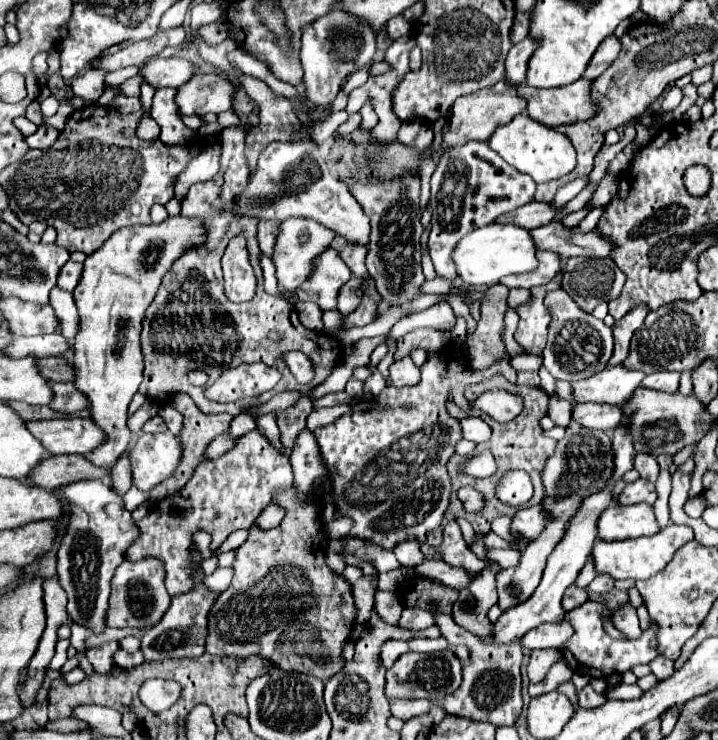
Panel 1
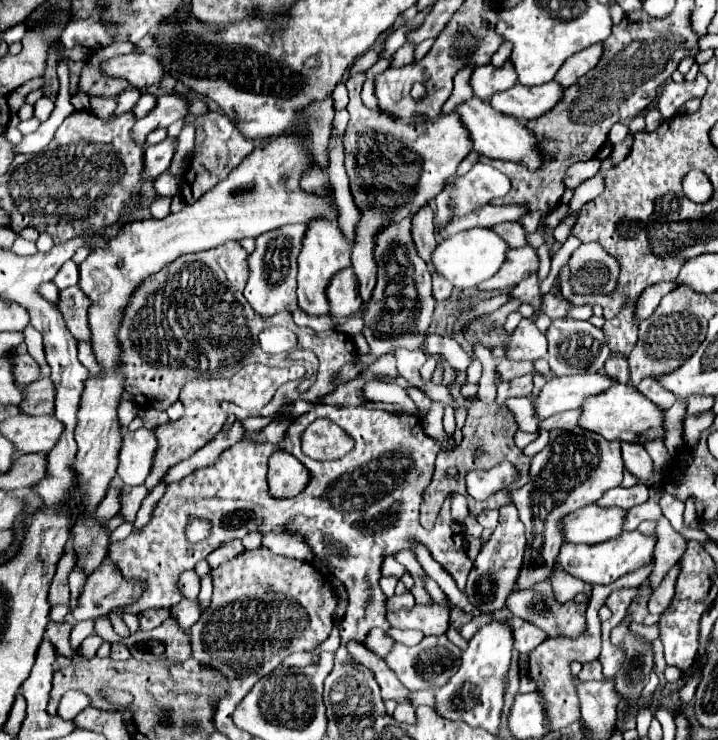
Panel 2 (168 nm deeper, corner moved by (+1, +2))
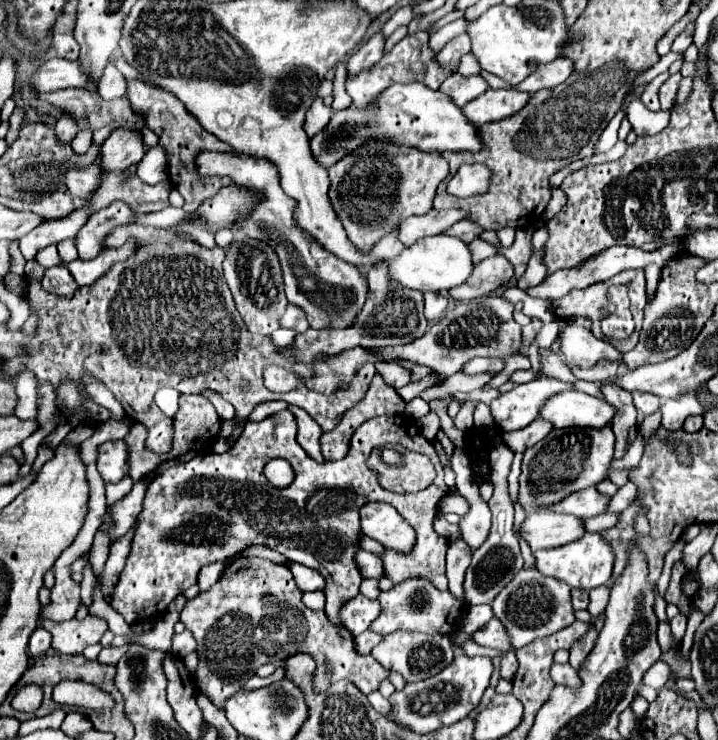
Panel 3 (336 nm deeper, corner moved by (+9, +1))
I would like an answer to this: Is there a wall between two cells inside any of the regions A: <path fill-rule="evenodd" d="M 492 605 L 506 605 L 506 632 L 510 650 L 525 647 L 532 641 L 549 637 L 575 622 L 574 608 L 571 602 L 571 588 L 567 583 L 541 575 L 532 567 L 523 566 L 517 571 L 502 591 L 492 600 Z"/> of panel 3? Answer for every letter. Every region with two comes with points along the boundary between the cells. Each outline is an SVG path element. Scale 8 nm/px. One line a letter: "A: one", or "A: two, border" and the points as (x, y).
A: one

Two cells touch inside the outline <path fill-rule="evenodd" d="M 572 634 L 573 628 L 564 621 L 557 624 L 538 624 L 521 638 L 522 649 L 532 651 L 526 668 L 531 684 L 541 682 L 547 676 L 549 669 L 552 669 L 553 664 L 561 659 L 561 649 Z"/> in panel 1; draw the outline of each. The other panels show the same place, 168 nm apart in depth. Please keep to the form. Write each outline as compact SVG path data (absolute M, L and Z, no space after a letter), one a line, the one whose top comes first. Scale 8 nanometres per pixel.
M566 621L562 623L541 623L536 628L526 632L521 638L522 649L558 649L561 650L570 636L573 634L573 628Z
M536 649L529 656L527 664L527 676L531 684L541 682L553 664L556 664L562 657L561 650L558 649Z

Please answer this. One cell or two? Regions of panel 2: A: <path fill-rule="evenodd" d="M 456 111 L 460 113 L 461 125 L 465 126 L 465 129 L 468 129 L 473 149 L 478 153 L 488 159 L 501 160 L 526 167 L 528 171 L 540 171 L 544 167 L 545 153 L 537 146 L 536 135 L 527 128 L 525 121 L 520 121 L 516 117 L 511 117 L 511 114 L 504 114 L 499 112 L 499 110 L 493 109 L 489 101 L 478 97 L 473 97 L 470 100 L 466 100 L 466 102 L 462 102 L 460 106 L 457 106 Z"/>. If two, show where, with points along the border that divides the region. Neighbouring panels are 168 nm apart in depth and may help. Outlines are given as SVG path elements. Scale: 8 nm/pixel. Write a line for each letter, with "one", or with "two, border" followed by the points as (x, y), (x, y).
A: one

